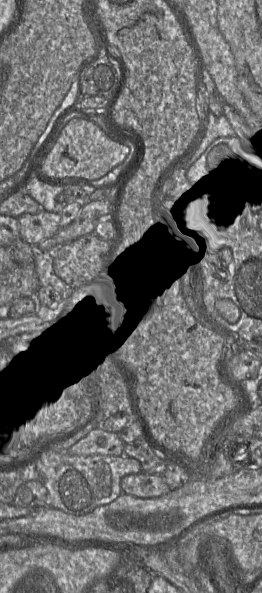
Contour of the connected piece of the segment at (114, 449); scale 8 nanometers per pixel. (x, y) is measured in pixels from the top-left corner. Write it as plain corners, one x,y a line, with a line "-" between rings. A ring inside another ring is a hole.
99,428
93,429
84,438
68,449
68,454
79,456
107,455
121,456
125,443
117,433
111,433

